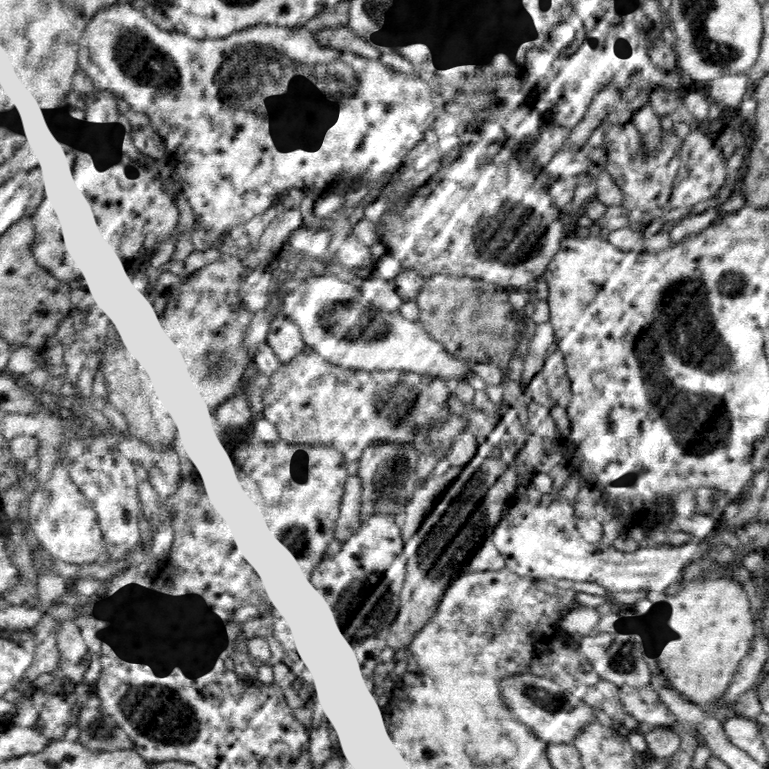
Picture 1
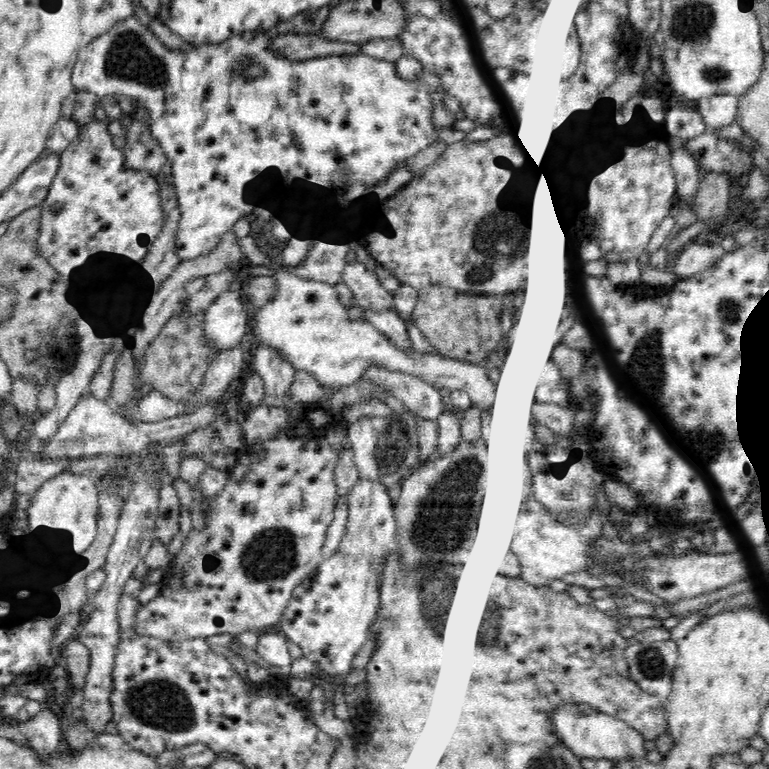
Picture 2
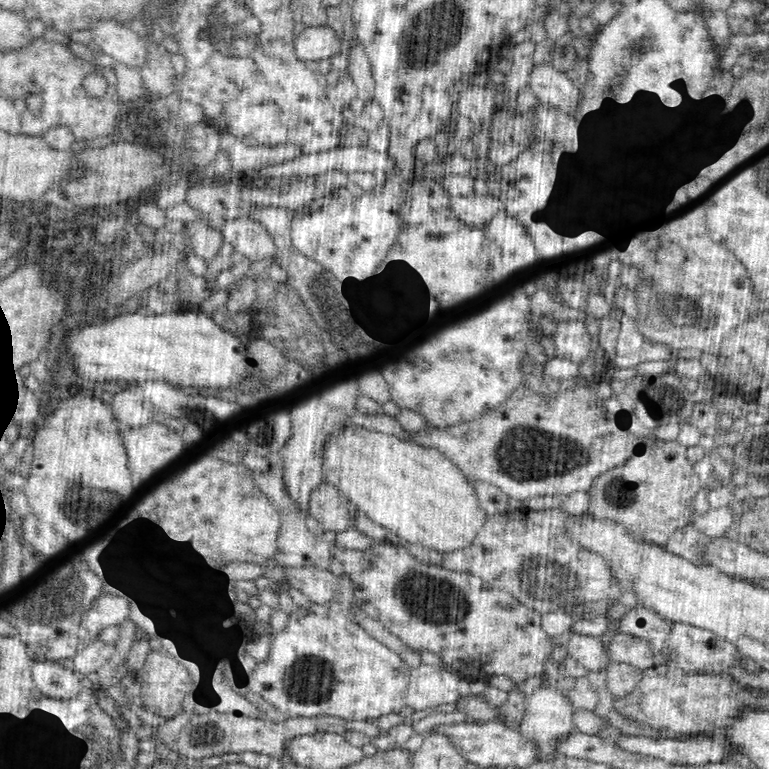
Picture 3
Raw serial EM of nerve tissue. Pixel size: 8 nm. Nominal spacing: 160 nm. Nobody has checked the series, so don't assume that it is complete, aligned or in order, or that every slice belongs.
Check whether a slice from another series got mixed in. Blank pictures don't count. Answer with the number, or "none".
3

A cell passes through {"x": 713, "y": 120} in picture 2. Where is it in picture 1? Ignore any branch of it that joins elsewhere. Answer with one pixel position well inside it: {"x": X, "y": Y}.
{"x": 727, "y": 91}

